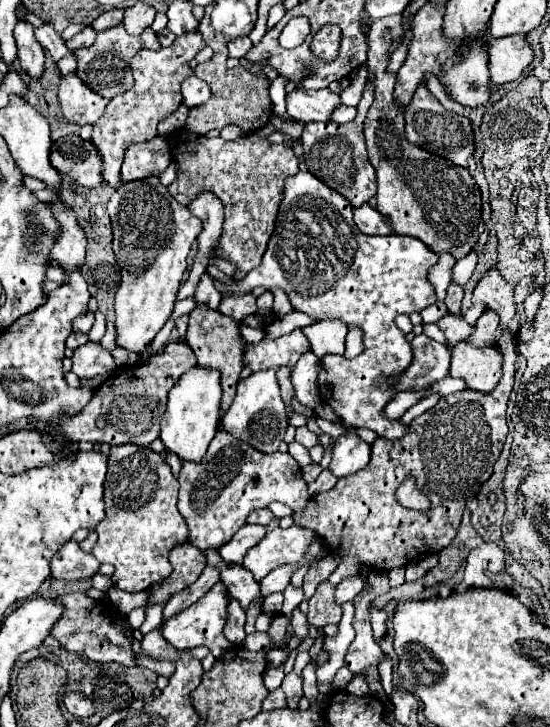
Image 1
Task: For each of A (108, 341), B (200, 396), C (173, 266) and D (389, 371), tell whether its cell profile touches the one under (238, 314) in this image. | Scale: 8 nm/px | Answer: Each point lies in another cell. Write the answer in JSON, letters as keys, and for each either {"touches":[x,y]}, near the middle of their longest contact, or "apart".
{"A":"apart","B":"apart","C":"apart","D":{"touches":[236,295]}}

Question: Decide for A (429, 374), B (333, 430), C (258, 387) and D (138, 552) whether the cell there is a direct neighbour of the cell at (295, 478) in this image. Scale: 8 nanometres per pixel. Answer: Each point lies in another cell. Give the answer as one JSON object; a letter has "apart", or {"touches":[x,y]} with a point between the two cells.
{"A":"apart","B":"apart","C":{"touches":[248,443]},"D":{"touches":[180,512]}}

